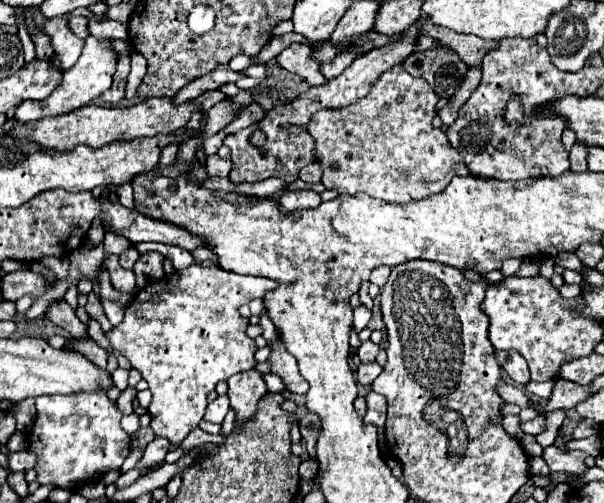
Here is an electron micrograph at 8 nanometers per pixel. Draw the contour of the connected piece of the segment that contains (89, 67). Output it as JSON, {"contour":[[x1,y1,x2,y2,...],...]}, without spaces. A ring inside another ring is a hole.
{"contour":[[87,37,85,39,85,47,83,53,79,57,79,61,63,71,63,79,59,83,59,87,53,91,53,95,49,95,43,101,23,101,17,107,17,121,21,123,29,123,29,121,37,121,43,117,55,117,55,115,65,115,77,107,83,107,87,103,91,103,95,97,99,97,101,93,105,93,111,87,111,77,115,73,115,63,117,63,117,53,111,47,111,41,103,39,95,39,95,37]]}

